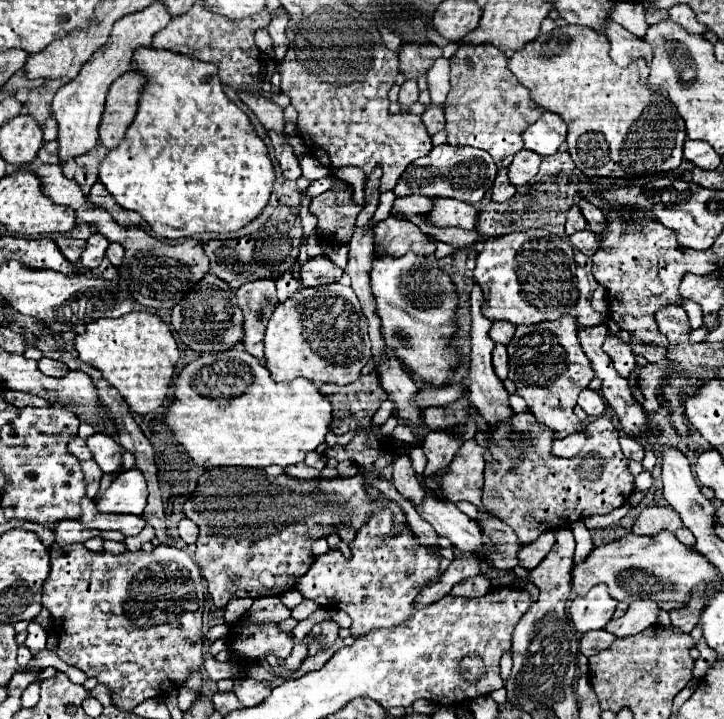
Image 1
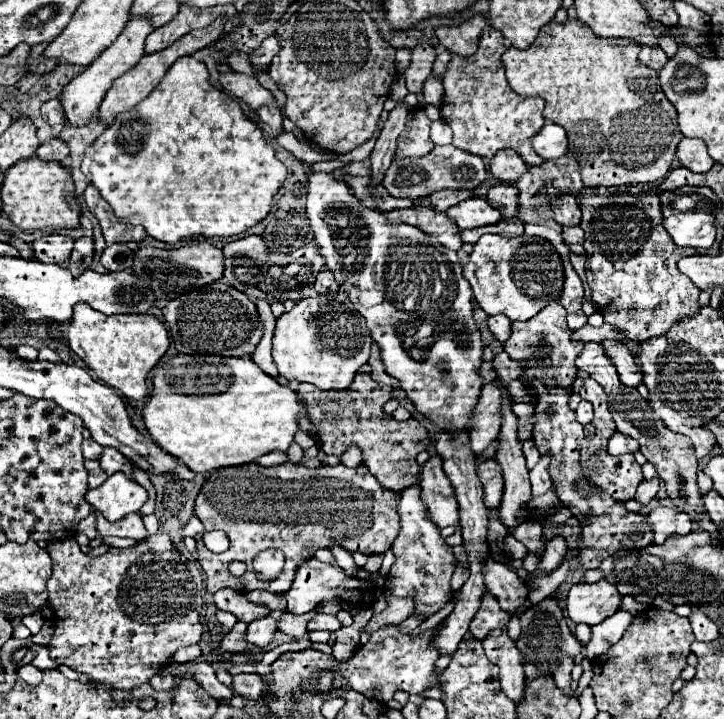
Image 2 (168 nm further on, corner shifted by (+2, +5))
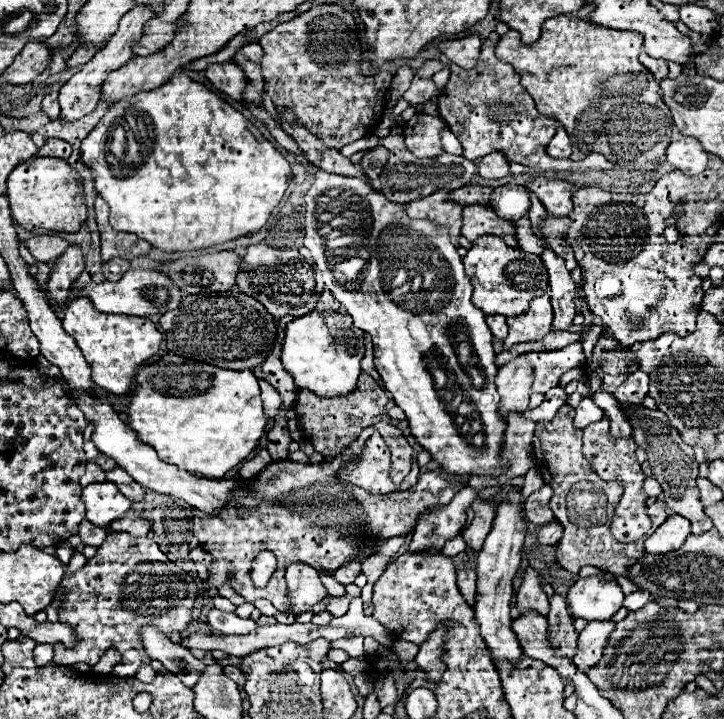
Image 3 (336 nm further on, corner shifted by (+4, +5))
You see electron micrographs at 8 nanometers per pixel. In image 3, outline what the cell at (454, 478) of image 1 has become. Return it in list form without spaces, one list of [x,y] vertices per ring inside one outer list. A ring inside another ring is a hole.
[[[522,355],[500,367],[496,375],[496,385],[498,393],[502,395],[500,403],[502,415],[508,415],[510,411],[524,413],[528,409],[528,399],[532,395],[532,381],[534,375],[530,361],[524,359]]]

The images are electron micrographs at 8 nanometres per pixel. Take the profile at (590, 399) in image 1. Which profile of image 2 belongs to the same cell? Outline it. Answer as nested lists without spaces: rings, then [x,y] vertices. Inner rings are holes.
[[[580,401],[580,405],[578,405],[578,409],[576,409],[576,419],[582,423],[582,425],[586,425],[586,423],[590,423],[592,421],[592,417],[594,417],[594,411],[592,411],[592,403],[590,401]]]

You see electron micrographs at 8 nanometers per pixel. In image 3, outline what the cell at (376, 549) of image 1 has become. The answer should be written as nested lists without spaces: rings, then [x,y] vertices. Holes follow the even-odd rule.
[[[302,563],[290,565],[286,571],[286,581],[292,601],[290,611],[294,615],[310,611],[318,601],[322,601],[328,595],[326,587],[320,583],[320,575],[316,573],[316,569],[308,565]]]

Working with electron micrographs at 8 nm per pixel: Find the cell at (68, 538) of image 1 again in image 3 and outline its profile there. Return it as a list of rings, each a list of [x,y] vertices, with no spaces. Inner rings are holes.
[[[82,521],[80,523],[80,539],[84,545],[92,545],[92,547],[100,547],[106,539],[106,531],[102,527],[94,527],[90,521]]]

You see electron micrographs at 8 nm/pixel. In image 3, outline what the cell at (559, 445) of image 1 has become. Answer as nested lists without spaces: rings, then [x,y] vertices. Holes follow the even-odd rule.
[[[544,485],[540,491],[532,493],[526,501],[526,507],[524,507],[524,513],[528,517],[530,523],[534,525],[546,525],[550,521],[554,521],[554,515],[548,507],[548,501],[552,497],[552,489],[548,485]]]

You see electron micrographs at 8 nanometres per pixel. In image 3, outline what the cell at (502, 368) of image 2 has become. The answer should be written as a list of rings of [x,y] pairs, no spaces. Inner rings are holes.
[[[572,343],[560,351],[548,353],[526,353],[524,355],[534,365],[534,393],[546,395],[552,387],[558,385],[562,373],[570,371],[572,367],[582,367],[586,357],[582,351],[582,343]]]

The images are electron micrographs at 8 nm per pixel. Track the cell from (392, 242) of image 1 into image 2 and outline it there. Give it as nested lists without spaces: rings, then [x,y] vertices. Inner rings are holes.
[[[414,201],[412,209],[396,209],[396,211],[388,211],[386,219],[392,221],[404,221],[408,225],[420,227],[420,231],[424,231],[426,235],[438,237],[438,241],[448,247],[458,251],[462,247],[462,239],[458,235],[458,227],[452,219],[448,219],[444,213],[436,213],[432,207],[420,205],[418,201]]]

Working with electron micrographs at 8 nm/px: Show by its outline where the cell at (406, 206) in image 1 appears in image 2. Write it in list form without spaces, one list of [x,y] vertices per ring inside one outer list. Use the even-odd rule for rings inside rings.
[[[436,191],[436,193],[432,193],[430,197],[420,197],[418,201],[420,201],[420,203],[432,203],[432,205],[436,207],[436,211],[444,213],[448,207],[452,207],[452,205],[456,205],[458,201],[468,199],[468,197],[472,197],[470,191]]]

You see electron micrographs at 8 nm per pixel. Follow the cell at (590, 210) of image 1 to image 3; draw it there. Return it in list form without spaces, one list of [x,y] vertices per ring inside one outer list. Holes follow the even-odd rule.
[[[560,15],[560,17],[552,17],[552,19],[546,19],[544,25],[542,25],[542,35],[536,43],[532,45],[524,45],[520,41],[520,35],[518,31],[510,29],[506,35],[500,37],[498,45],[496,45],[496,57],[504,63],[510,63],[516,73],[520,75],[520,83],[522,87],[532,95],[532,99],[536,101],[536,109],[542,113],[542,115],[550,115],[554,117],[558,123],[562,123],[562,127],[566,129],[566,133],[570,135],[570,141],[576,149],[580,149],[582,153],[592,153],[592,151],[598,151],[602,153],[608,161],[612,161],[616,167],[636,167],[636,169],[642,169],[646,165],[656,165],[660,163],[660,159],[666,155],[666,147],[670,145],[672,141],[672,131],[674,131],[674,121],[672,121],[672,115],[670,115],[670,109],[666,107],[666,103],[662,101],[660,97],[660,87],[658,87],[658,81],[654,79],[654,75],[644,67],[640,65],[638,61],[638,53],[642,49],[642,35],[636,33],[636,31],[614,31],[614,29],[604,29],[604,27],[594,27],[590,21],[586,19],[578,19],[576,15]]]

